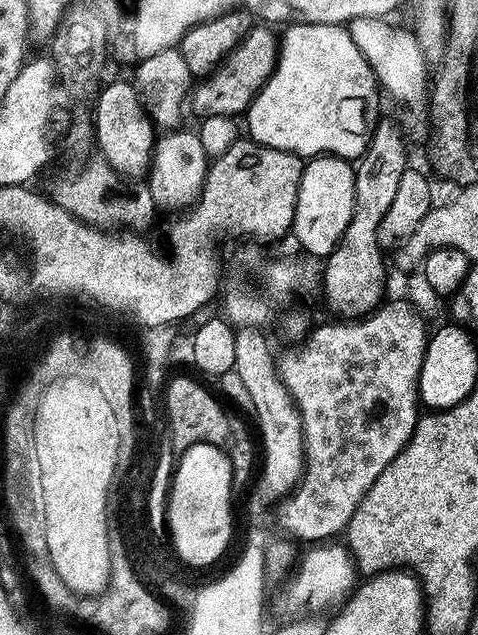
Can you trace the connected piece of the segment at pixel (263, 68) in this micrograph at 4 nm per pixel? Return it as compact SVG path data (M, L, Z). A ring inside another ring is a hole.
M267 24L251 26L248 35L221 62L207 78L203 78L192 90L188 98L188 111L196 119L210 116L235 118L245 114L251 103L268 79L274 73L278 62L280 39L277 32Z

